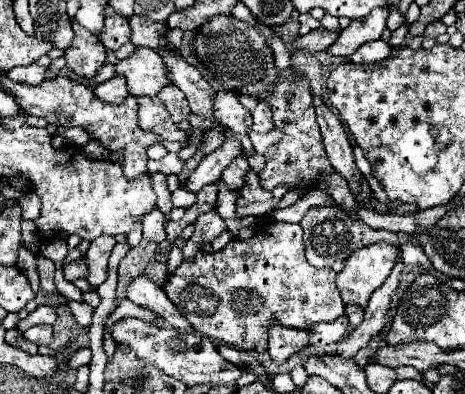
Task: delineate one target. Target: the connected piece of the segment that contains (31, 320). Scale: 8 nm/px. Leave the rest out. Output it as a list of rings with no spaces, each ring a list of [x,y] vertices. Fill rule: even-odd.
[[[38,306],[34,312],[30,312],[26,318],[22,318],[18,324],[16,324],[16,328],[18,328],[18,332],[22,334],[24,330],[28,330],[30,326],[36,326],[36,324],[54,324],[54,320],[56,320],[56,310],[52,308],[52,306]]]

